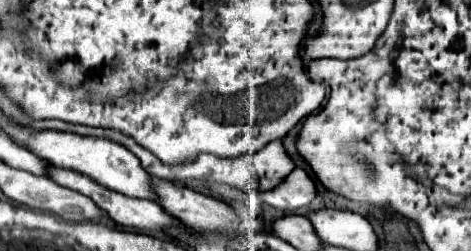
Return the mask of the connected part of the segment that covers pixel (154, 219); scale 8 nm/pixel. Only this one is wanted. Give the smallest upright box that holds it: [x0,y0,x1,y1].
[49,167,181,229]

